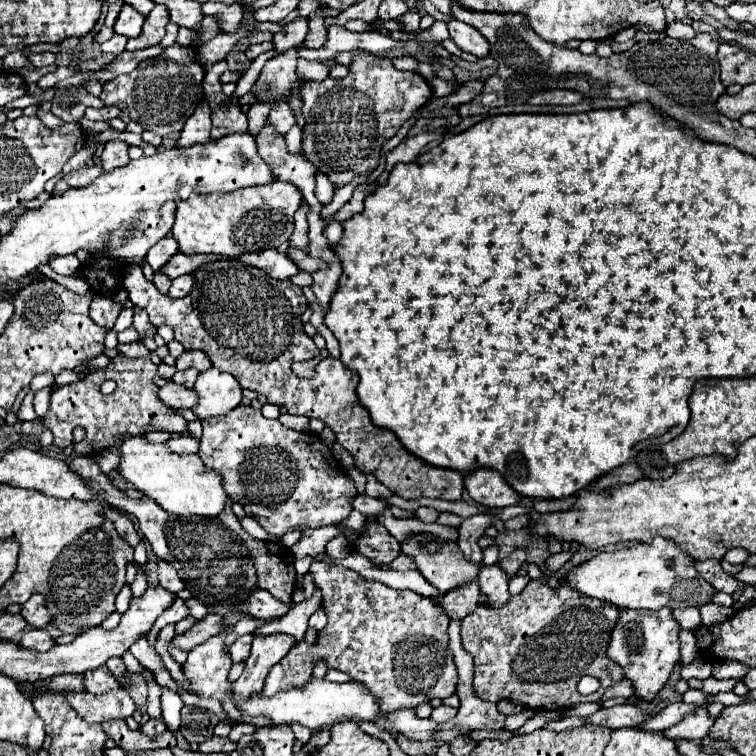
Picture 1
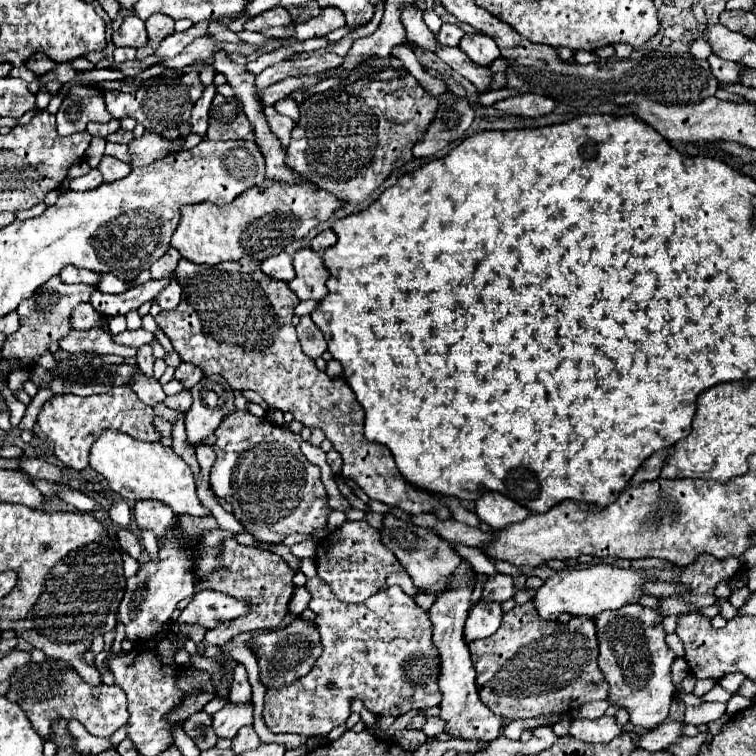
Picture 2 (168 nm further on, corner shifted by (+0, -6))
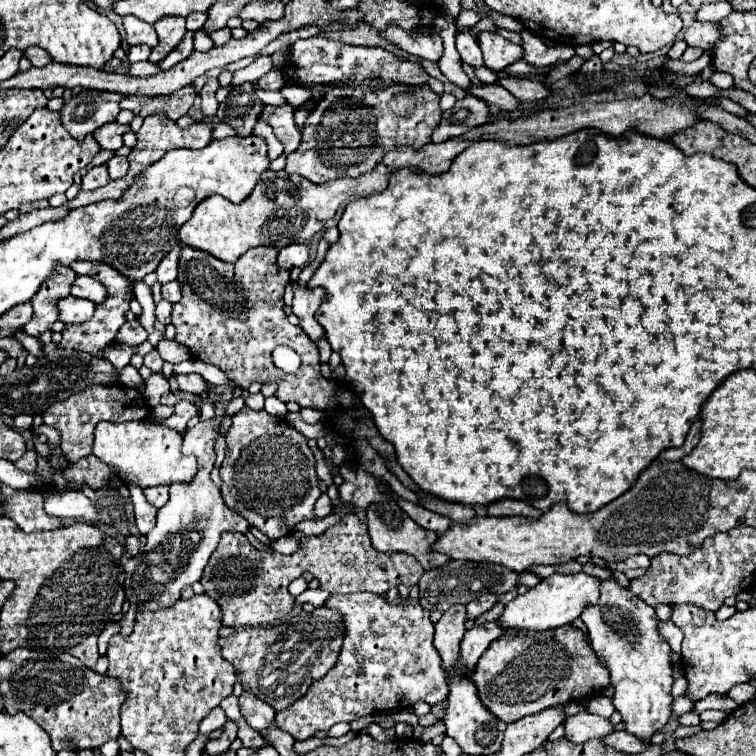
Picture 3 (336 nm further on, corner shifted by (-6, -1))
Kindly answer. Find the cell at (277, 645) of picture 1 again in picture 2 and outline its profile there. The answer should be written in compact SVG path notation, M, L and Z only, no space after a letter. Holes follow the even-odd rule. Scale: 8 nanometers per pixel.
M227 702L219 712L213 714L213 728L221 738L233 738L239 728L249 724L253 724L253 702Z

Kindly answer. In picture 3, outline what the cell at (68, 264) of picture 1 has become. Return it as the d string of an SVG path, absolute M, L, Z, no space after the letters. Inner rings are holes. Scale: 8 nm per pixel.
M75 261L75 263L71 263L71 269L77 275L89 275L89 277L101 281L103 287L107 289L107 301L103 301L103 305L97 305L93 317L89 321L85 321L83 325L69 325L69 327L65 325L63 339L59 341L57 347L77 349L77 351L85 351L93 357L103 357L103 349L115 341L119 327L125 323L125 313L129 311L129 301L133 299L131 281L129 281L129 277L123 277L119 271L111 269L111 265L103 265L101 261Z

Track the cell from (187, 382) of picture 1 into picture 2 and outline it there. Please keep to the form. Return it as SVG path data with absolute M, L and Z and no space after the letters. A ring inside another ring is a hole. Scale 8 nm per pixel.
M181 390L179 394L167 396L167 398L165 398L165 404L167 404L169 408L179 410L179 412L187 412L189 406L191 406L191 390Z

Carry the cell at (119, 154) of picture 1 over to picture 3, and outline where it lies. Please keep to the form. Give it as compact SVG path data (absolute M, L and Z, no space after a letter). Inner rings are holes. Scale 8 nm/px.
M113 157L113 159L109 159L107 167L109 167L109 177L111 179L121 179L121 177L127 175L129 161L125 157Z

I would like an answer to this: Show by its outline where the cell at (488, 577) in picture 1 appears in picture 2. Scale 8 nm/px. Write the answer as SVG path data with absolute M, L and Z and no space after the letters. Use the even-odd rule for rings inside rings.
M477 600L465 624L465 640L477 640L477 638L491 636L499 628L501 618L503 618L501 602Z

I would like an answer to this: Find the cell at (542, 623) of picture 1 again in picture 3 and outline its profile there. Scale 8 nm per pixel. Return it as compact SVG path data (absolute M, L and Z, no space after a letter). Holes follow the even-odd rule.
M563 625L563 629L549 629L545 633L513 633L507 631L499 639L495 639L489 649L479 659L471 681L477 687L477 695L481 703L501 721L513 723L521 717L539 713L551 705L579 701L587 697L597 697L609 685L609 673L603 665L597 663L593 649L589 647L589 639L575 625Z

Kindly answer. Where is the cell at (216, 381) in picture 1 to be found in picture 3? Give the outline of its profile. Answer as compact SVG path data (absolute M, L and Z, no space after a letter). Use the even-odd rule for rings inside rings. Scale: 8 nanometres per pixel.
M215 387L207 393L217 407L217 417L213 421L197 423L187 429L183 435L183 453L197 457L197 475L195 481L187 485L171 485L171 497L167 505L157 511L157 525L147 533L145 547L135 557L123 555L123 571L125 571L125 595L131 605L137 605L139 611L157 611L159 607L169 607L181 597L181 589L193 585L201 579L201 573L215 551L221 533L245 533L249 531L249 523L239 517L239 513L231 511L219 489L209 479L211 469L215 465L215 431L225 419L225 405L233 397L233 387Z

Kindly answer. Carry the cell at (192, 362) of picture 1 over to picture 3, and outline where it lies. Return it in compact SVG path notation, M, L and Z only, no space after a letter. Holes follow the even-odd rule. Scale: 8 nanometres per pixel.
M177 375L177 383L181 391L193 393L193 395L201 395L205 391L205 379L201 375Z

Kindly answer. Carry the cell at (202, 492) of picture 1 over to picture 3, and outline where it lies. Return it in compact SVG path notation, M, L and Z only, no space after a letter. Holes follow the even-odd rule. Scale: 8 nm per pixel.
M149 421L99 423L95 429L93 455L111 467L117 467L121 471L121 479L127 485L135 483L143 489L153 485L187 483L197 473L195 457L185 457L181 453L181 435L163 425L153 425Z

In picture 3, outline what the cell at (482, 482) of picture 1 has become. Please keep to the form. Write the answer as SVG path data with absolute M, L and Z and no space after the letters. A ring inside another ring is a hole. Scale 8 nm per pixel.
M501 499L501 501L491 503L487 509L489 509L489 515L493 515L493 517L507 517L507 515L539 517L541 515L541 511L527 505L525 501L517 501L517 499Z

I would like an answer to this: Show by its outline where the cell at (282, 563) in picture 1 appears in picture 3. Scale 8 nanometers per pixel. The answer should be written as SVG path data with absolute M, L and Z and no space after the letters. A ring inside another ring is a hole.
M347 513L343 519L329 527L321 535L305 537L299 551L293 555L281 555L269 549L255 549L245 535L223 533L221 541L211 555L201 585L209 597L213 597L223 609L223 623L233 625L259 625L283 619L293 607L293 597L287 585L304 572L313 573L319 587L329 593L357 593L369 591L385 595L397 585L417 585L423 575L423 567L415 557L405 553L379 553L373 549L367 533L367 525L357 515Z

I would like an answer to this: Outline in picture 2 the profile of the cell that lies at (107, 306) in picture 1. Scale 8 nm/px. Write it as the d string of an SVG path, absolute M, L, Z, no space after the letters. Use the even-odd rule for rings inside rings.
M91 304L77 306L73 316L71 316L73 330L91 330L95 326L103 326L105 322L107 322L107 318L103 314L99 314L97 310L93 310Z

